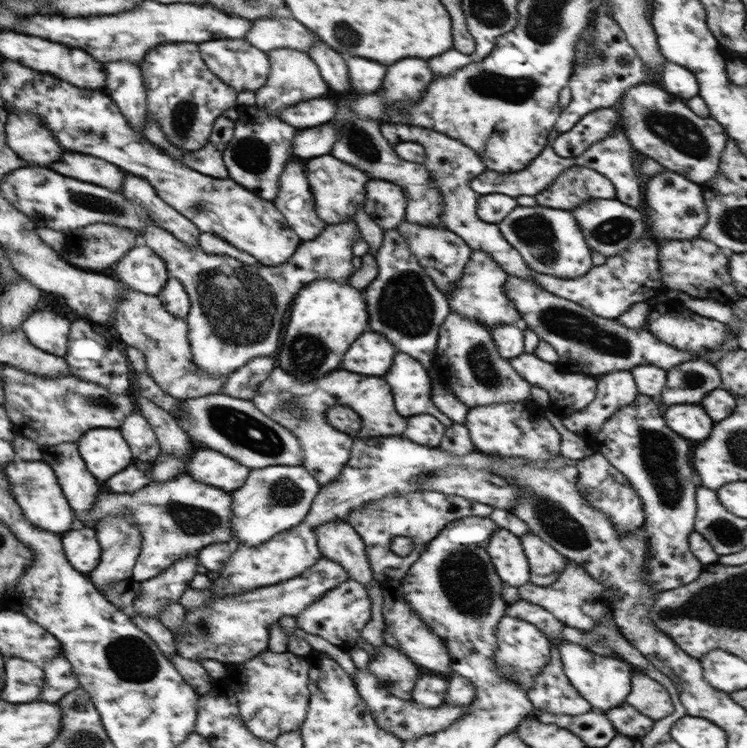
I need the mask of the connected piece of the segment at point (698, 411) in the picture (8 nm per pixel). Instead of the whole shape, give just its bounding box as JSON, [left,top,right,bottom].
[664,404,714,440]

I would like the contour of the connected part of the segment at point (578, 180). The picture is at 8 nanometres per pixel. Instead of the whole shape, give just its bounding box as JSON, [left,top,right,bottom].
[536,168,615,211]

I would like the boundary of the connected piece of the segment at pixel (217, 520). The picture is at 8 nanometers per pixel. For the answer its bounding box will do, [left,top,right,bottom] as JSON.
[90,473,233,582]

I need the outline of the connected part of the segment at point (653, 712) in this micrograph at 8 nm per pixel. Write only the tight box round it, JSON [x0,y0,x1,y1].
[626,670,674,720]

